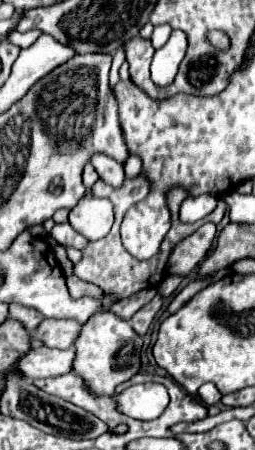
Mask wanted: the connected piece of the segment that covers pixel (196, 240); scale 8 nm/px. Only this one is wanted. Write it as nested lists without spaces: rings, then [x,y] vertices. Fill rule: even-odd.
[[[204,223],[196,233],[182,239],[168,257],[168,273],[190,275],[208,255],[212,241],[216,239],[216,225]]]

